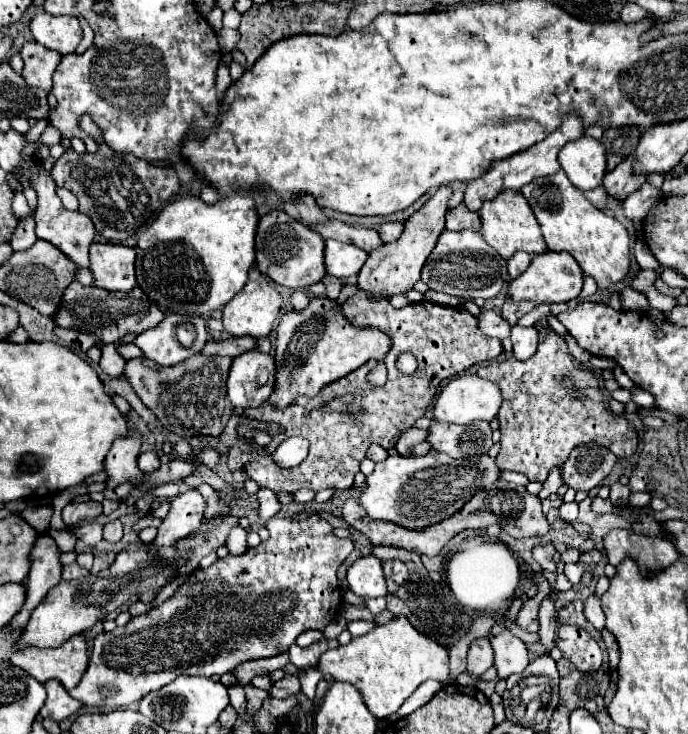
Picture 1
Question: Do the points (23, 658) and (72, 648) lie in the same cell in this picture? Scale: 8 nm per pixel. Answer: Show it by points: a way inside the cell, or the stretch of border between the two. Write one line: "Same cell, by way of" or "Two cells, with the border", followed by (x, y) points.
Same cell, by way of (68, 649)

